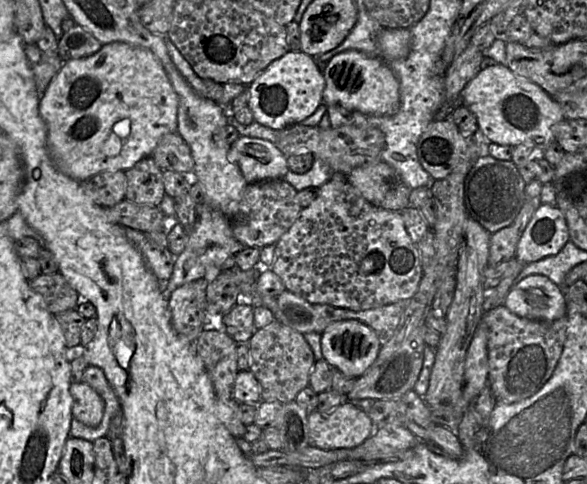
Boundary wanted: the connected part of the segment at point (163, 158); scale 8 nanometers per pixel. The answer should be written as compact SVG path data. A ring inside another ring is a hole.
M177 131L160 138L152 157L162 170L171 170L184 175L193 173L194 160L190 148Z

